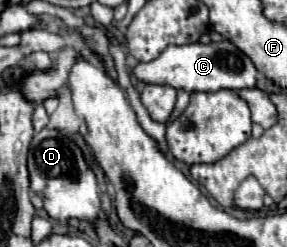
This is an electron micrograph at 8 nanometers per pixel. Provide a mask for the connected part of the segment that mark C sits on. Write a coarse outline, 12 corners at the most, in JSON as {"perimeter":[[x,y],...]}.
{"perimeter":[[229,40],[167,46],[133,66],[185,92],[255,88],[253,62]]}

